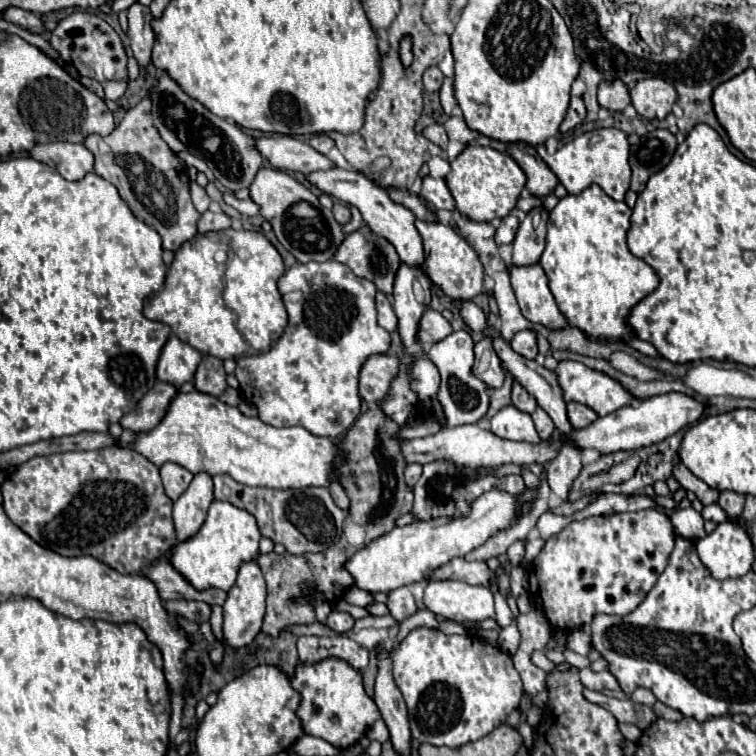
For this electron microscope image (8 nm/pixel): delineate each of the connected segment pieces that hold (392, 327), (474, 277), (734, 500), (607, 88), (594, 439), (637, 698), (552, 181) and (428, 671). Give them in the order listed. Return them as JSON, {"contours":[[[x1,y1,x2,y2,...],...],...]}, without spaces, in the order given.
{"contours":[[[384,293,376,295,376,309,378,309,378,325,384,327,386,331,396,331,398,329,398,317,392,309,390,299]],[[416,221,416,229,424,241,424,255,426,255,426,269,428,277,434,285,438,285,448,297,452,299,474,299,482,293,484,285,484,267,480,263,478,253,468,245,464,237,456,233,450,225,444,223,428,223,428,221]],[[722,491,720,493,720,499,718,499,718,505,728,513,728,515,734,515,738,517,744,509,744,501,746,497,740,495,740,493,734,493,734,491]],[[604,81,598,87,598,103,600,107,608,109,610,113,620,113,624,111,626,105,630,105,630,95,628,87,622,81]],[[664,393,664,395,656,395,650,397,646,401,636,401,634,405,622,407,606,417,598,417,594,423,590,423,586,429,580,431,572,431,572,441,576,447,586,449,598,449,602,453,614,453,614,451,630,451,630,449,640,449,640,447,648,447,654,445,658,441,664,441,666,437,674,435,676,431,680,431,686,425,696,423,704,411,706,411,708,403,698,401,686,393]],[[636,689,632,695,630,695,630,699,634,701,634,703,642,703,642,705,654,705,656,703,656,697,652,695,652,691,648,691,648,689]],[[524,143,508,145,508,153,520,165,520,169,526,173,526,177,528,177,526,189,530,191,530,195,546,197,556,189,558,177,548,169,548,165,536,153,526,149]],[[412,629,392,653,394,679,408,705,412,739,436,747,460,747,496,729,518,707,522,681,512,659,478,637]]]}

